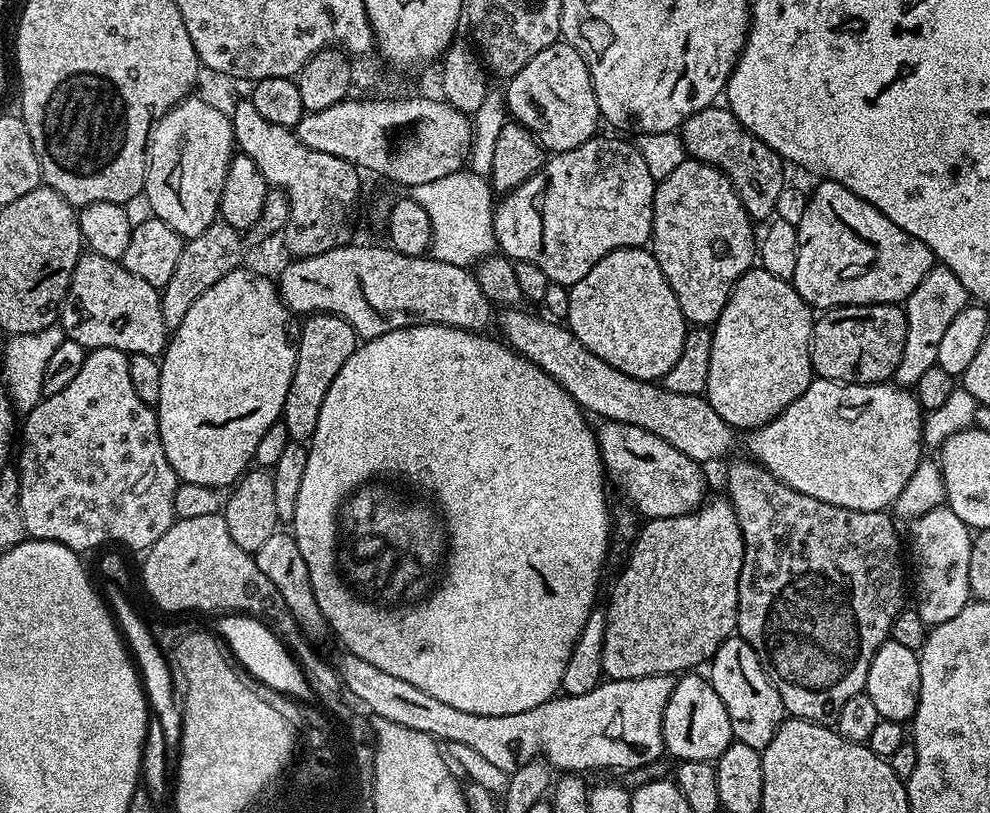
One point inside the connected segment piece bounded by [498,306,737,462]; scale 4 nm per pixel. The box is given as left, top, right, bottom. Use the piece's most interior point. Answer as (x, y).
(689, 423)

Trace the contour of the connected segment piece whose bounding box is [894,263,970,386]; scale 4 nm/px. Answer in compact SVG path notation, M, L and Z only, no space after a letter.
M937 263L926 274L926 278L918 282L918 290L914 290L914 294L910 294L902 304L906 318L906 346L902 346L902 358L898 358L895 383L901 386L914 386L918 378L926 374L926 370L936 367L938 345L941 344L946 329L969 303L970 297L966 286L958 282L954 270L950 270L945 264Z

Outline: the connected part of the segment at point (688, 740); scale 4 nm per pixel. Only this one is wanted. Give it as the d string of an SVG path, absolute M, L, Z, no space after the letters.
M684 674L673 683L672 693L664 711L664 748L677 761L716 761L734 743L730 714L722 706L722 698L712 689L711 683L700 674Z

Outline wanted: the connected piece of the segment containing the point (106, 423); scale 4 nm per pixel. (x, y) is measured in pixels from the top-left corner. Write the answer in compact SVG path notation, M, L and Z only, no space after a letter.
M94 348L88 352L86 362L82 362L82 370L78 370L77 376L62 390L53 396L45 396L34 410L30 410L23 417L22 432L24 428L24 441L19 441L18 456L20 452L20 505L22 506L22 522L26 522L26 530L29 537L34 540L53 540L62 546L72 548L81 554L87 554L91 548L104 544L107 540L117 540L128 548L151 548L166 530L170 530L173 520L177 519L174 500L178 477L166 458L166 450L162 450L162 438L158 430L158 418L153 405L144 404L138 394L134 394L134 382L130 382L130 366L128 356L113 348Z

